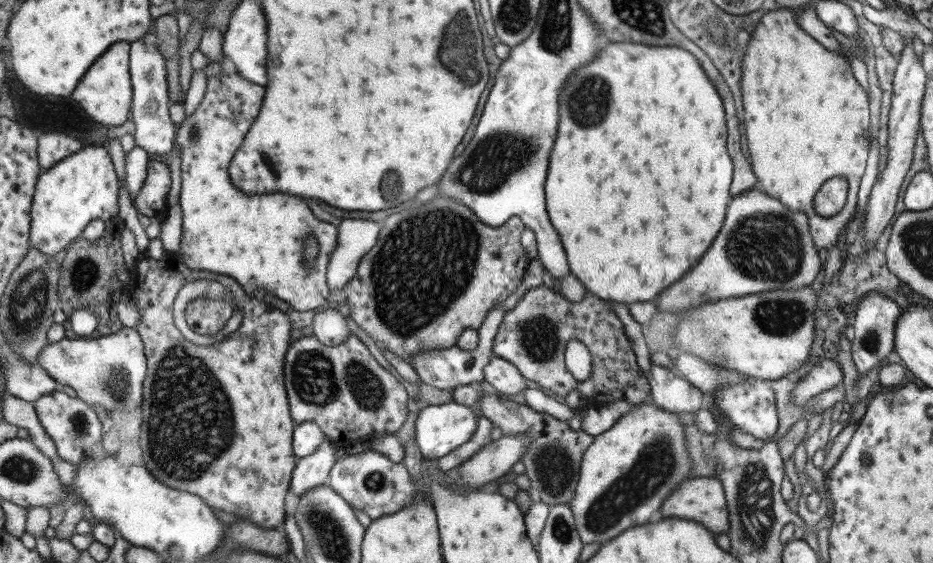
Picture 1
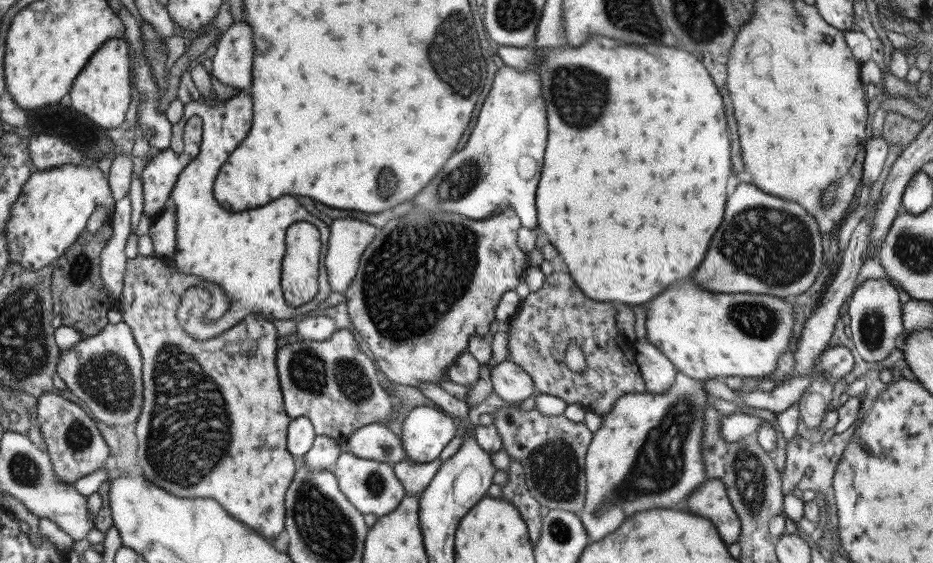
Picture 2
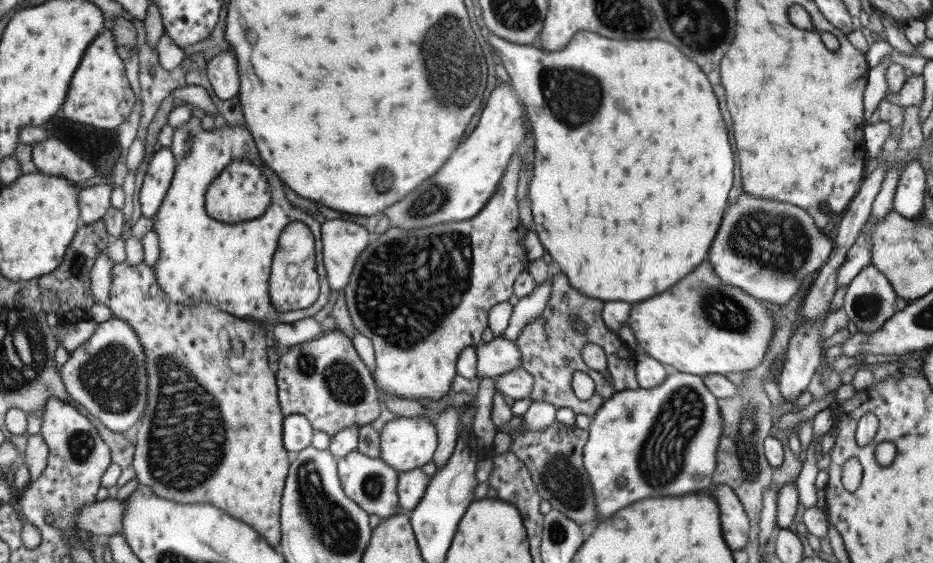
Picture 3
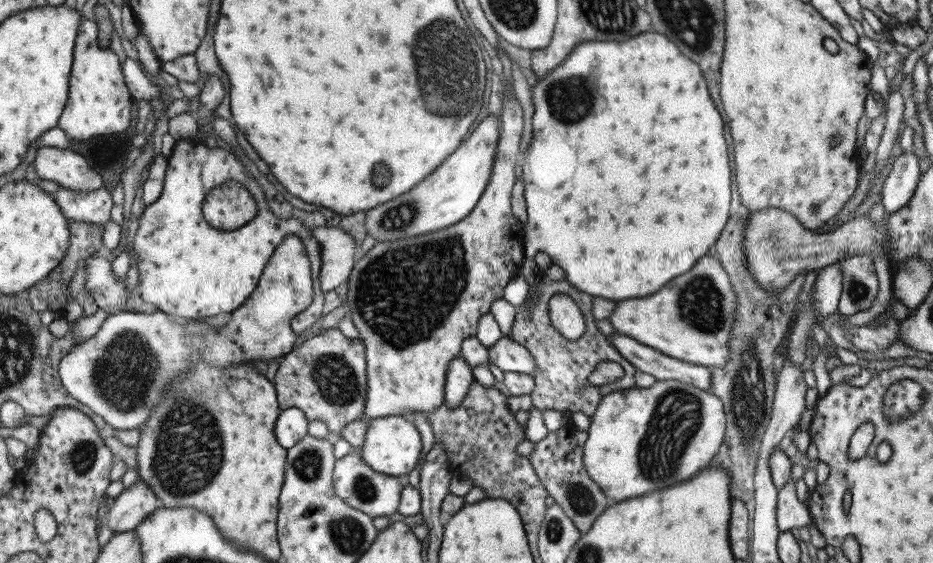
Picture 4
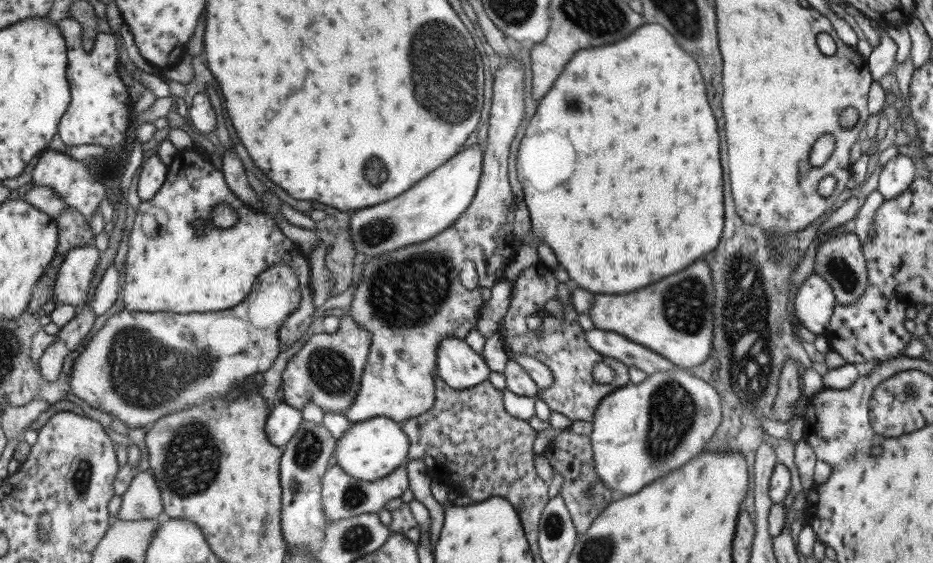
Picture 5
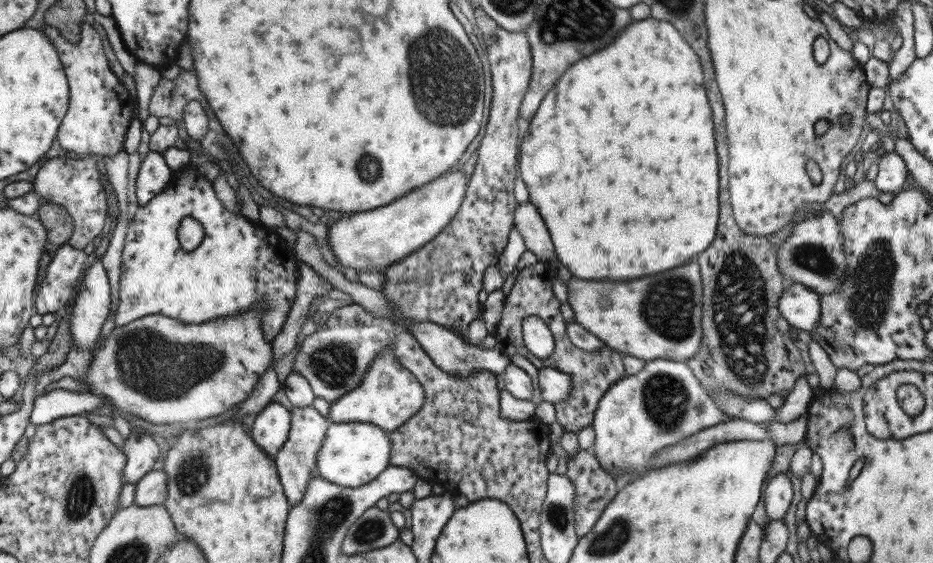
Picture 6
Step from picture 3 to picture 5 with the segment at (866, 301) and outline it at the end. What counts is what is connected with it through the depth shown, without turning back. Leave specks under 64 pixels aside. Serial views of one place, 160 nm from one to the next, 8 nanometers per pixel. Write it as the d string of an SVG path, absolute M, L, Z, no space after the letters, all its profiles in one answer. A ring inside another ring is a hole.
M841 232L818 243L813 258L812 274L820 276L830 287L837 305L854 303L866 290L865 259L861 254L857 235L852 232Z

